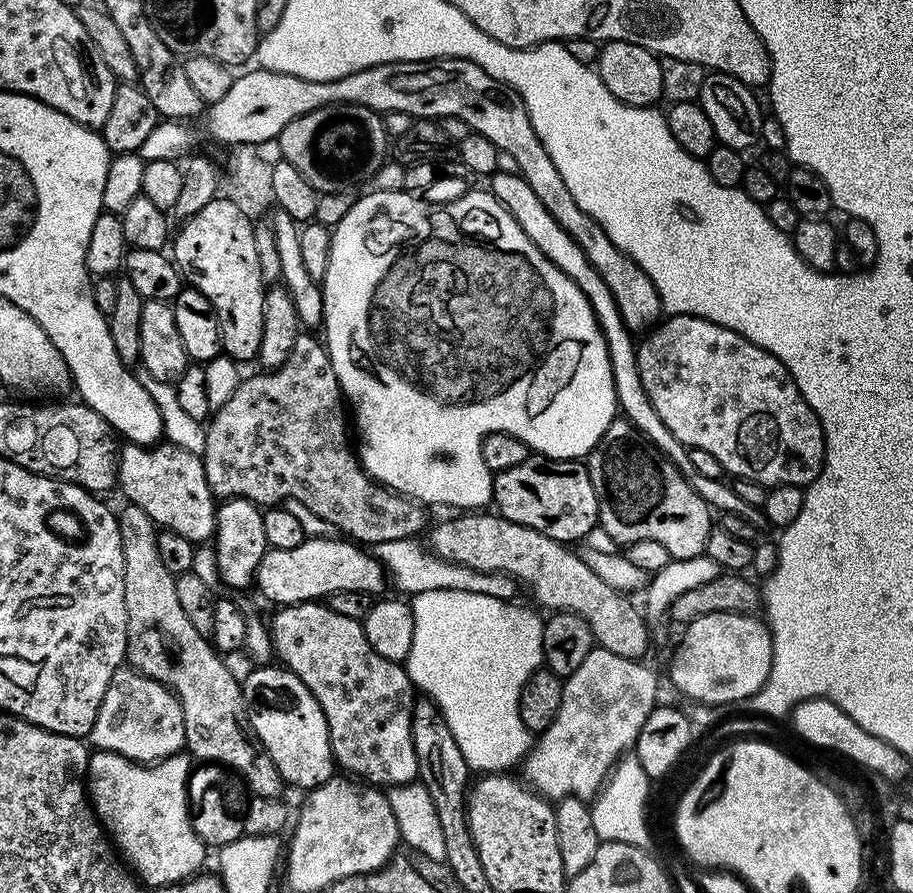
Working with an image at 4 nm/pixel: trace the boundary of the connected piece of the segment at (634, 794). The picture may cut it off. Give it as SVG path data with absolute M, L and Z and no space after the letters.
M628 754L620 758L591 805L594 830L597 831L602 842L626 842L628 845L636 845L642 849L650 846L648 845L650 834L646 826L646 802L650 785L652 785L652 780L644 772L644 768L635 754Z

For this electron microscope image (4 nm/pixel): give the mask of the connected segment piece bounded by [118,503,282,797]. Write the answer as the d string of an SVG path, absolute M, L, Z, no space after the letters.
M127 503L124 509L119 509L120 529L122 536L128 536L128 554L124 557L124 587L126 589L126 610L128 611L128 654L126 657L127 663L136 671L141 672L144 676L149 676L152 680L157 680L160 684L165 684L172 693L178 698L178 702L182 706L182 722L184 723L184 744L187 751L193 757L197 756L200 760L209 760L212 764L225 764L228 768L233 768L234 771L240 772L242 779L248 783L249 793L252 796L274 796L281 795L282 781L280 779L280 771L274 766L274 762L270 758L270 754L266 754L260 746L260 741L256 739L250 726L250 718L246 710L246 702L244 701L244 689L241 681L236 680L236 676L230 669L224 665L225 657L217 652L211 639L205 633L194 630L194 625L191 624L190 618L186 618L186 614L182 611L182 606L178 602L178 590L176 589L176 577L173 576L170 570L166 570L166 566L162 566L162 558L158 558L158 546L156 545L156 537L158 529L152 519L144 510Z

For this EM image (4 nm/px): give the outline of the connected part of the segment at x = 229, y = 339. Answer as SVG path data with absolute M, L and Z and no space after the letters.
M217 198L210 206L202 206L198 214L183 221L179 226L180 233L175 233L171 241L171 259L180 270L181 277L191 287L197 288L207 298L210 306L216 312L216 321L220 323L220 338L222 348L228 356L237 362L243 360L255 361L260 354L262 342L262 306L266 285L259 269L257 247L254 246L253 221L246 218L234 204L226 199Z

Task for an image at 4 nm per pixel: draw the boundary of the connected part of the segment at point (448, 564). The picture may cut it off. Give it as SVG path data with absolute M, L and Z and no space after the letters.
M416 538L407 540L395 540L394 542L382 542L375 545L374 552L381 564L384 565L387 575L401 588L408 592L409 597L422 594L426 590L466 590L474 594L486 594L499 600L511 601L518 589L518 582L505 572L479 572L473 568L467 568L461 564L453 564L450 560L444 560L431 550L426 550Z

